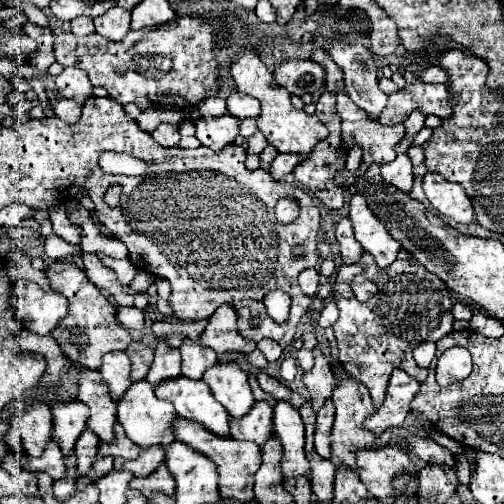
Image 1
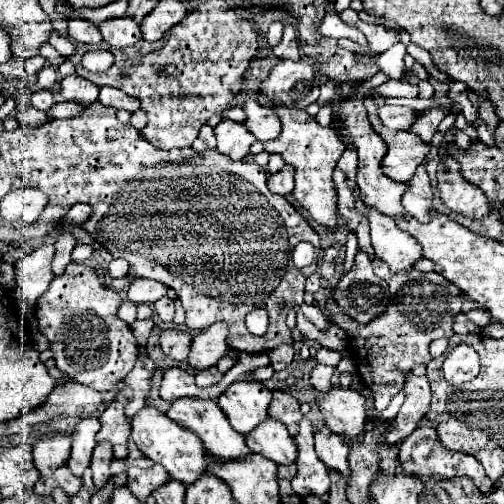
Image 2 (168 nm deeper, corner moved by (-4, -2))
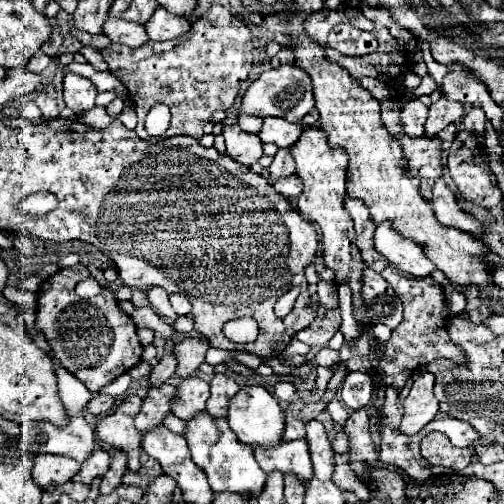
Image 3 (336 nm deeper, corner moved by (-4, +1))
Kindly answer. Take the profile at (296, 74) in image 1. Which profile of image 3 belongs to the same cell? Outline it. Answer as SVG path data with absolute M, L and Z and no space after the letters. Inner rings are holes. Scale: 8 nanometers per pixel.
M282 65L278 69L264 71L256 81L250 83L246 89L238 115L256 115L256 117L282 117L292 123L300 123L306 113L314 109L314 93L312 93L312 81L308 75L296 67L296 65Z

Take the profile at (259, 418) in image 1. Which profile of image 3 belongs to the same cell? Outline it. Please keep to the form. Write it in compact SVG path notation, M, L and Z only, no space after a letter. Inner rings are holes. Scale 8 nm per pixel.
M298 439L298 441L282 441L280 445L272 447L272 449L260 449L256 447L254 451L258 465L264 469L264 473L272 473L272 471L280 471L280 473L292 473L296 475L302 483L308 483L312 479L312 459L310 459L310 451L308 451L308 443L306 439Z

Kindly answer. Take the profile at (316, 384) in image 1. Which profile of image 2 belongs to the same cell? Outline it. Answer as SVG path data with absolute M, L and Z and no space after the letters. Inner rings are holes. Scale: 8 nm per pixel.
M334 386L328 392L318 390L316 406L326 426L332 432L342 434L348 442L364 432L364 396L358 390L344 390L340 386Z

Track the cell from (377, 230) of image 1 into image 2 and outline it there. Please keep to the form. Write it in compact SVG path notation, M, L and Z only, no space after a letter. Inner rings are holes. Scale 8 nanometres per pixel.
M370 208L368 222L374 254L390 266L390 272L402 272L414 266L414 262L422 256L420 244L408 232L402 232L392 218Z

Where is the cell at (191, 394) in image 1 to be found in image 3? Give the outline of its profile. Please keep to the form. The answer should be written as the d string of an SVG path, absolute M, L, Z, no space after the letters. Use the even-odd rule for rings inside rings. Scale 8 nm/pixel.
M198 413L192 421L186 423L186 441L192 451L194 463L206 473L208 483L214 493L238 493L244 497L256 497L264 489L266 473L260 469L260 465L254 459L254 451L246 445L242 445L236 435L232 435L232 429L228 427L226 419L212 419L212 415Z

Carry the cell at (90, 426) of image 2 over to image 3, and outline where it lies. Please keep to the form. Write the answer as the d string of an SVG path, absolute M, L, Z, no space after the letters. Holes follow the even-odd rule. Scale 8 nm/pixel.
M96 447L96 451L92 453L92 457L88 457L88 459L82 463L80 473L76 473L76 475L72 477L72 481L90 485L96 477L102 477L104 471L108 471L108 463L110 463L110 455L108 455L104 449Z

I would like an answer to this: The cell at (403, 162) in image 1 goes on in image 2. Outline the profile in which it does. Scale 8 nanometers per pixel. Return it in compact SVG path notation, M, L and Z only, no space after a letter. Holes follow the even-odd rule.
M420 166L420 170L412 176L412 182L408 182L408 190L402 196L402 206L420 222L428 222L428 212L432 210L432 188L424 166Z

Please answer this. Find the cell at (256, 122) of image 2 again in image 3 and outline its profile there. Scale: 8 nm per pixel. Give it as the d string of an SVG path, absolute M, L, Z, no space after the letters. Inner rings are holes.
M268 117L264 119L264 125L258 137L262 143L274 143L278 147L292 147L292 143L296 143L302 131L304 131L302 123L288 123L284 119Z

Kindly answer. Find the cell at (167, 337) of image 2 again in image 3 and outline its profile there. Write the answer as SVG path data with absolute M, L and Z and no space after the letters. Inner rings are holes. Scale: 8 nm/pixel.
M168 353L166 357L160 359L158 365L152 367L152 375L148 377L150 387L160 387L162 383L166 383L174 375L174 371L176 371L176 359L172 353Z

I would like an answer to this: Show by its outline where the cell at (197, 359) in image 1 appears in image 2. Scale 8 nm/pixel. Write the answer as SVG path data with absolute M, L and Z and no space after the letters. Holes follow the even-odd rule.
M204 368L204 370L196 370L194 374L194 380L196 380L196 386L200 388L206 388L206 386L212 386L216 384L218 380L222 378L222 372L218 368Z

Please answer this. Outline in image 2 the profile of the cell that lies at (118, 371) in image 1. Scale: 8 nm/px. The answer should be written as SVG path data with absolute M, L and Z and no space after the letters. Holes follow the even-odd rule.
M140 358L136 362L136 366L124 378L124 384L128 384L134 390L134 398L126 404L128 418L132 418L140 410L140 406L144 406L144 402L148 398L148 390L150 390L152 372L154 372L154 362L150 358Z

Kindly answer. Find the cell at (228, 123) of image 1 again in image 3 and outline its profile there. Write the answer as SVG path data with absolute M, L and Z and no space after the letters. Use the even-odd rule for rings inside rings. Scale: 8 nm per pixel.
M226 125L224 127L224 141L226 141L226 153L228 157L236 159L242 165L254 165L262 155L262 141L258 135L250 135L242 131L238 125Z

